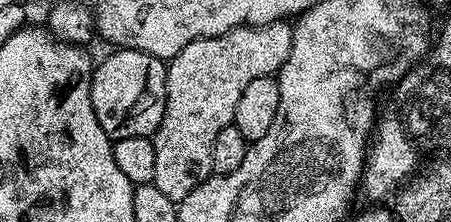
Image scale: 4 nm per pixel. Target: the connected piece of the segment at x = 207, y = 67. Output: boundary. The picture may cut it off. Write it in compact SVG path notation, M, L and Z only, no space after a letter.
M288 22L268 23L262 27L246 27L244 25L231 29L222 35L196 39L191 45L184 47L174 59L168 60L165 80L167 81L167 97L165 112L159 129L151 136L155 145L155 177L153 184L173 203L180 203L191 189L195 189L213 174L211 165L211 149L215 146L215 136L219 129L230 126L235 117L235 105L255 77L276 76L281 66L287 61L293 44L293 27Z

